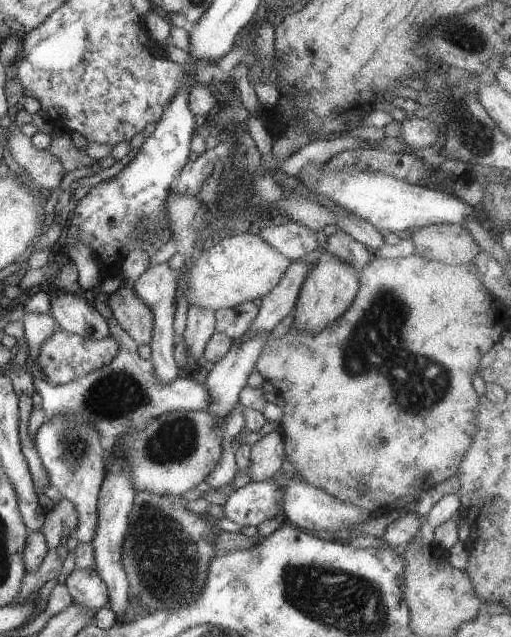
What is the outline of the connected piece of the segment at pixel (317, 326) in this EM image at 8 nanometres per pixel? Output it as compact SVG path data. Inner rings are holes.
M320 252L317 257L318 261L314 261L308 269L294 306L292 327L307 334L319 334L332 325L352 305L359 288L358 273L350 264L326 255L325 252Z

